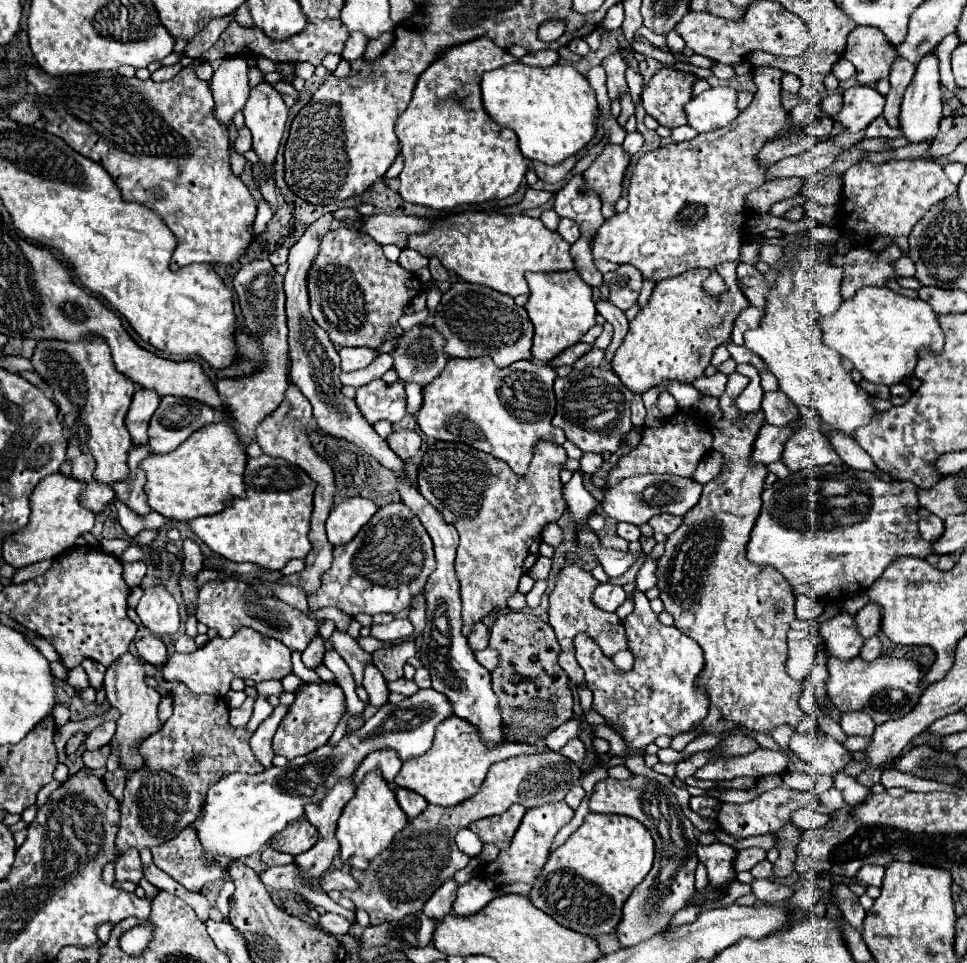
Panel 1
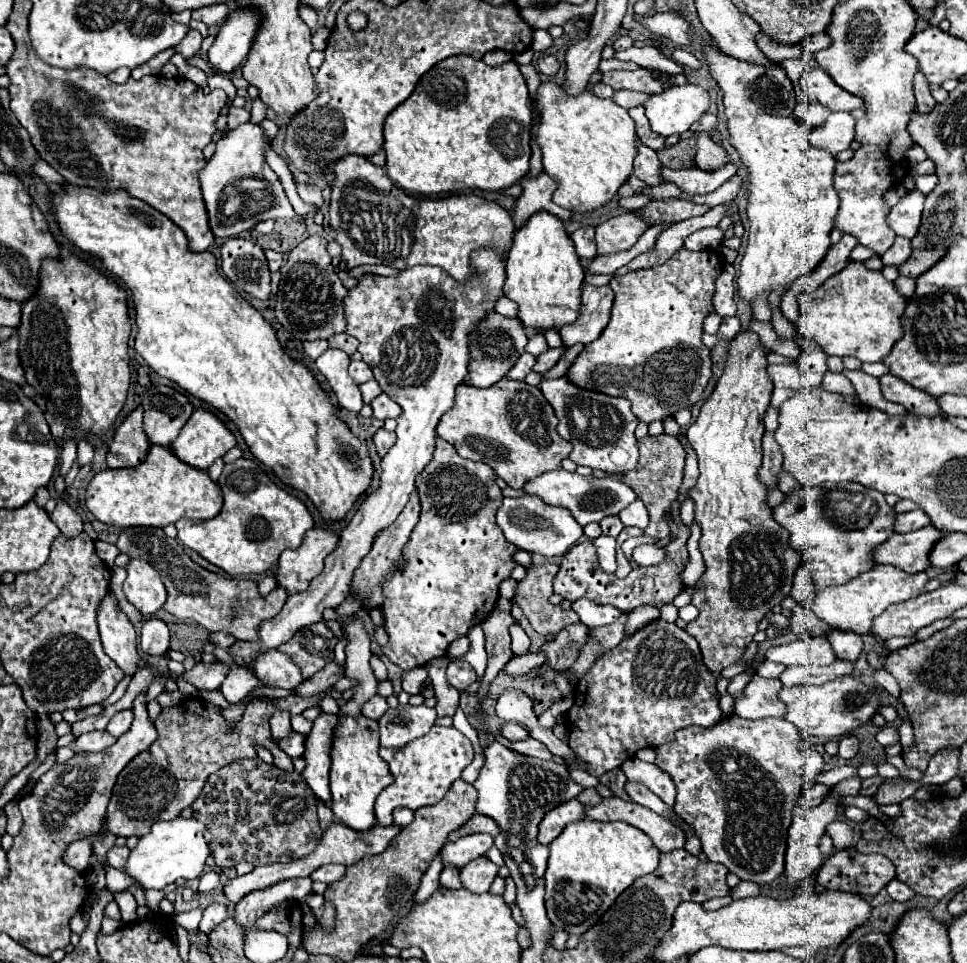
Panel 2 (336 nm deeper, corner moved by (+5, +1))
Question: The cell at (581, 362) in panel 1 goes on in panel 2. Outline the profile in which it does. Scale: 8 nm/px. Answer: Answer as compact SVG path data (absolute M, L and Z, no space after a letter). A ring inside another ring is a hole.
M547 349L545 353L541 353L539 357L537 357L537 363L533 365L533 371L535 373L545 373L545 371L549 371L557 361L559 361L559 357L563 355L563 351L565 349Z

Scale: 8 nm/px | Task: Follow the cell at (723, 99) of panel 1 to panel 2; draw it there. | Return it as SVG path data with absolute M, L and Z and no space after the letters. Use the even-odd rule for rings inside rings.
M683 85L683 87L669 87L665 89L663 93L659 95L653 95L649 97L645 103L645 115L651 123L651 129L657 133L657 135L663 135L663 137L671 137L671 135L681 135L685 131L689 131L689 127L709 109L709 93L703 91L701 87L697 85Z

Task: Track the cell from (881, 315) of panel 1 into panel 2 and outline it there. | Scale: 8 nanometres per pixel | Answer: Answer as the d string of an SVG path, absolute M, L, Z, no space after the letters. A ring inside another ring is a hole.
M851 261L843 271L829 277L815 291L799 295L797 331L811 343L817 343L827 355L857 357L859 361L883 361L893 345L901 339L901 315L907 299L895 291L895 285L881 271L867 269L859 261Z

